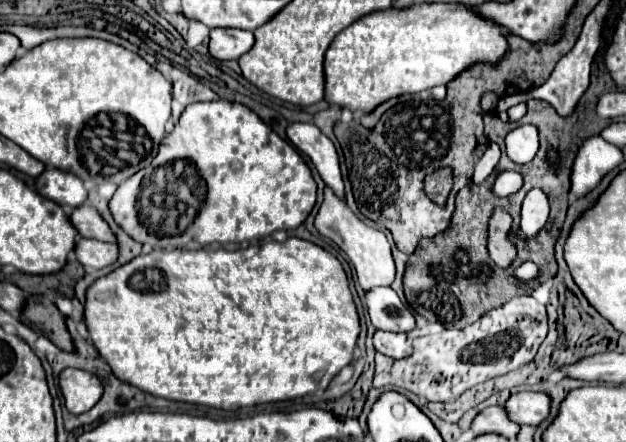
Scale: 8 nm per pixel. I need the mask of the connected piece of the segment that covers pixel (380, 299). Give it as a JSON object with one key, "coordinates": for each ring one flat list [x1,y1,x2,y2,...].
{"coordinates":[[378,288,366,292,366,306,368,306,368,316,376,330,398,334,416,328,414,314,392,288]]}

